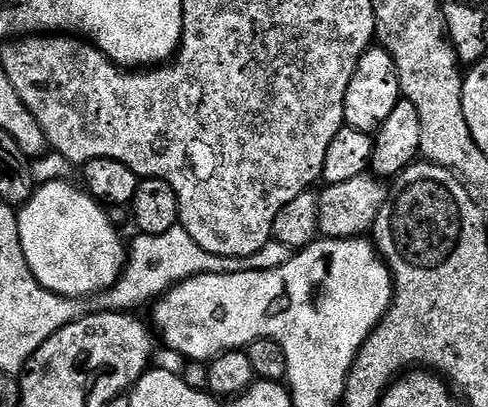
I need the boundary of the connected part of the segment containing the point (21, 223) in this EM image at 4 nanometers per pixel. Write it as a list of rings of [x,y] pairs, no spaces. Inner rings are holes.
[[[54,179],[50,183],[35,186],[29,201],[17,208],[18,232],[20,249],[24,249],[24,261],[28,261],[28,269],[38,284],[66,299],[85,300],[86,295],[97,296],[109,291],[118,282],[122,268],[126,266],[128,247],[125,242],[122,244],[113,221],[106,216],[107,208],[92,198],[89,191],[81,186],[73,187],[72,184],[64,179]]]

